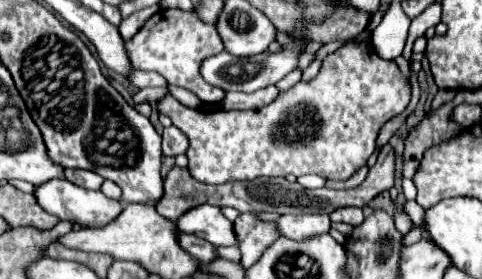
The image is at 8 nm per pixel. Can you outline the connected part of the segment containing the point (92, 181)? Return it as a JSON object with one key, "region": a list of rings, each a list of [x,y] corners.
{"region":[[[66,169],[64,173],[66,173],[68,181],[72,181],[84,189],[100,189],[100,185],[102,185],[102,177],[98,173],[90,173],[86,169],[82,169],[82,171],[80,169]]]}

